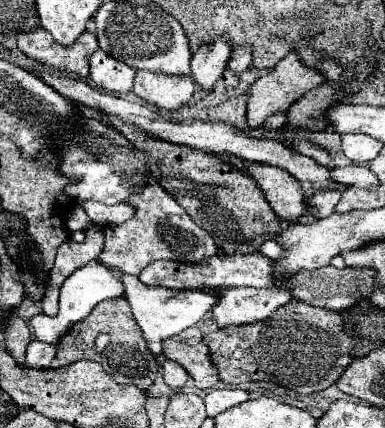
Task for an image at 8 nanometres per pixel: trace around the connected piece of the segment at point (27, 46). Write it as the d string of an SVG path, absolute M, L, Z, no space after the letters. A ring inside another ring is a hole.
M43 29L31 33L21 33L17 37L17 47L33 61L55 67L59 71L75 73L83 79L89 77L89 59L97 51L97 39L93 33L85 31L71 47L61 47L53 37Z

